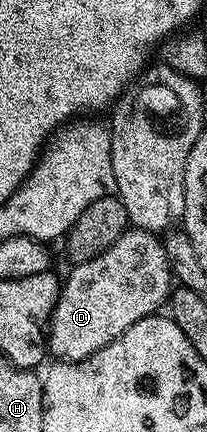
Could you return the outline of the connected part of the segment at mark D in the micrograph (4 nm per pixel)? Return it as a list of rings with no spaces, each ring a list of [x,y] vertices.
[[[127,228],[100,256],[87,262],[79,262],[60,286],[58,302],[48,323],[48,350],[55,359],[64,362],[79,362],[119,338],[125,330],[132,328],[136,320],[159,313],[167,305],[172,289],[172,273],[166,258],[163,239],[147,230]]]

